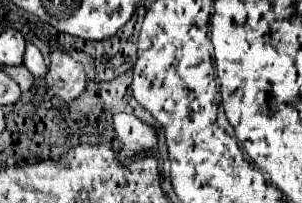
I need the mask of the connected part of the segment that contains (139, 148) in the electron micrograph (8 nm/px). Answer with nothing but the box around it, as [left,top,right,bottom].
[113,113,157,161]

